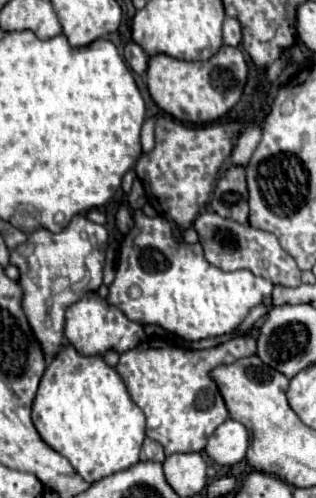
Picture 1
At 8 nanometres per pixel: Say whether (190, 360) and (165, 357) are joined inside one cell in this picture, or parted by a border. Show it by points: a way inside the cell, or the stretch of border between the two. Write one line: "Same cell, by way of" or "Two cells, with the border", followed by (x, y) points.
Same cell, by way of (171, 351)

